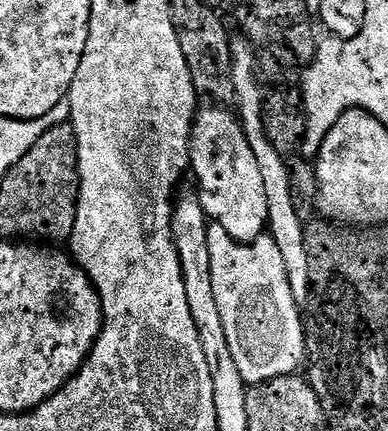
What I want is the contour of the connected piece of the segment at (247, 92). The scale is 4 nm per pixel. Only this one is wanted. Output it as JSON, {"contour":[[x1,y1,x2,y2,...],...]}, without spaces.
{"contour":[[235,37,231,41,234,106,239,107,237,118,243,125,243,132,249,141,249,149,253,149,253,157,257,157,257,169,261,169,262,180,265,181,266,200,269,205,267,227,270,238,275,240,277,249,281,249,281,257,285,257,285,269,289,277,289,285,293,289,293,297,303,305,308,302,311,289,311,282,307,276,309,261,305,257,305,241,303,240,305,223,304,220,297,217,297,209,293,209,293,193,289,189,291,168,288,160,277,153,277,149,269,141,267,130,263,124,265,91,262,91,264,88,261,86,261,80,257,74,257,51,246,42,250,43,243,37]]}

